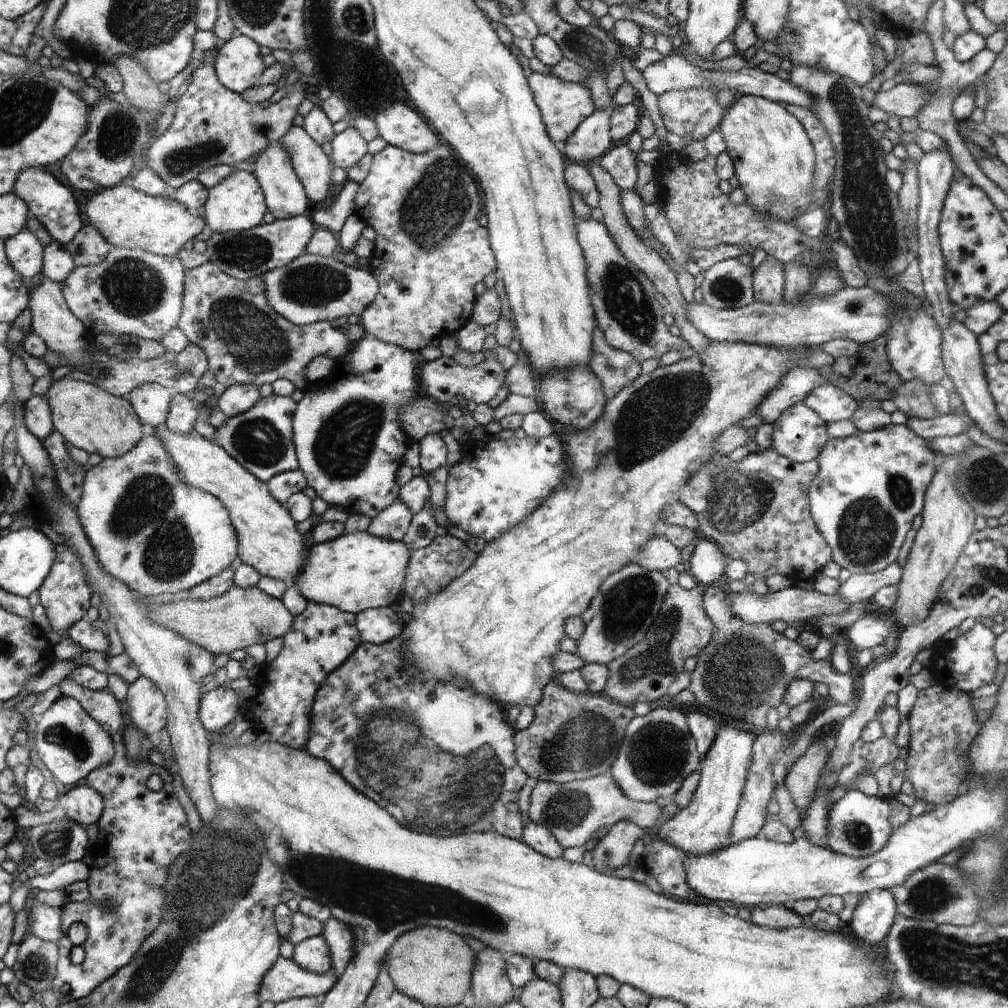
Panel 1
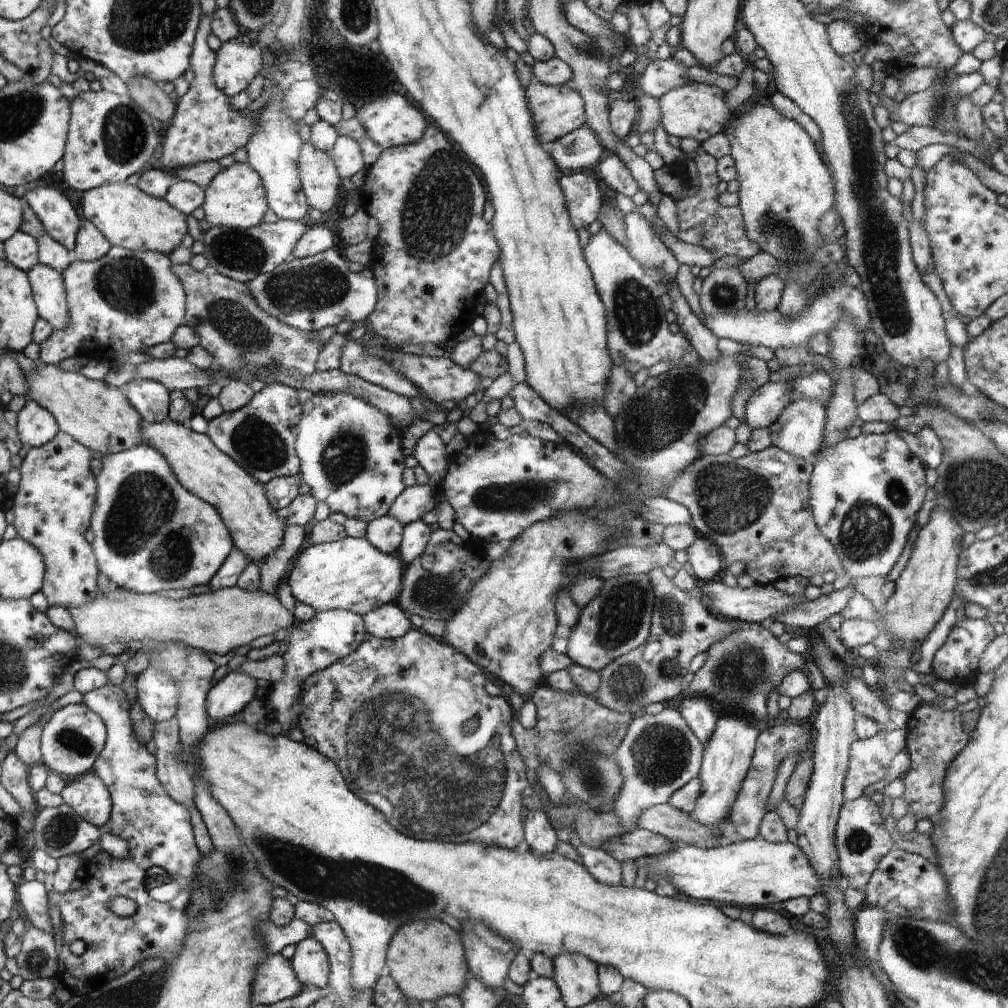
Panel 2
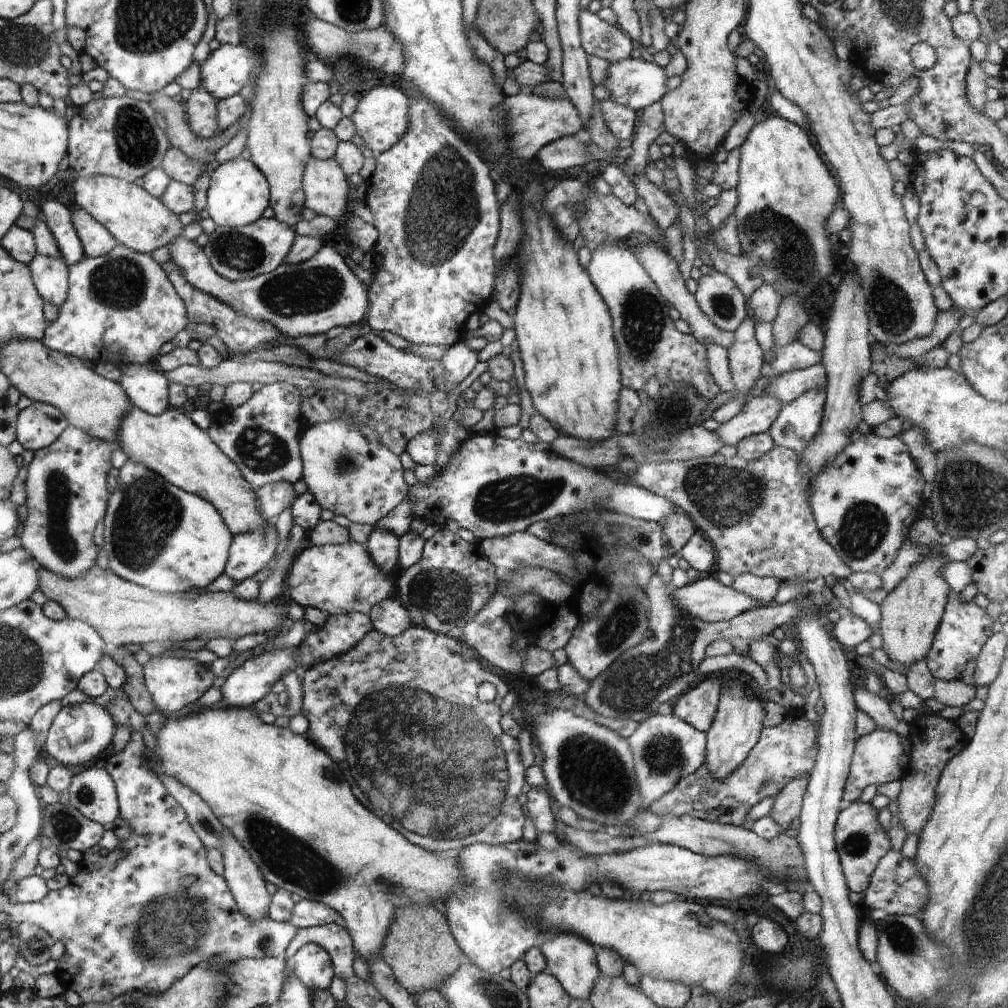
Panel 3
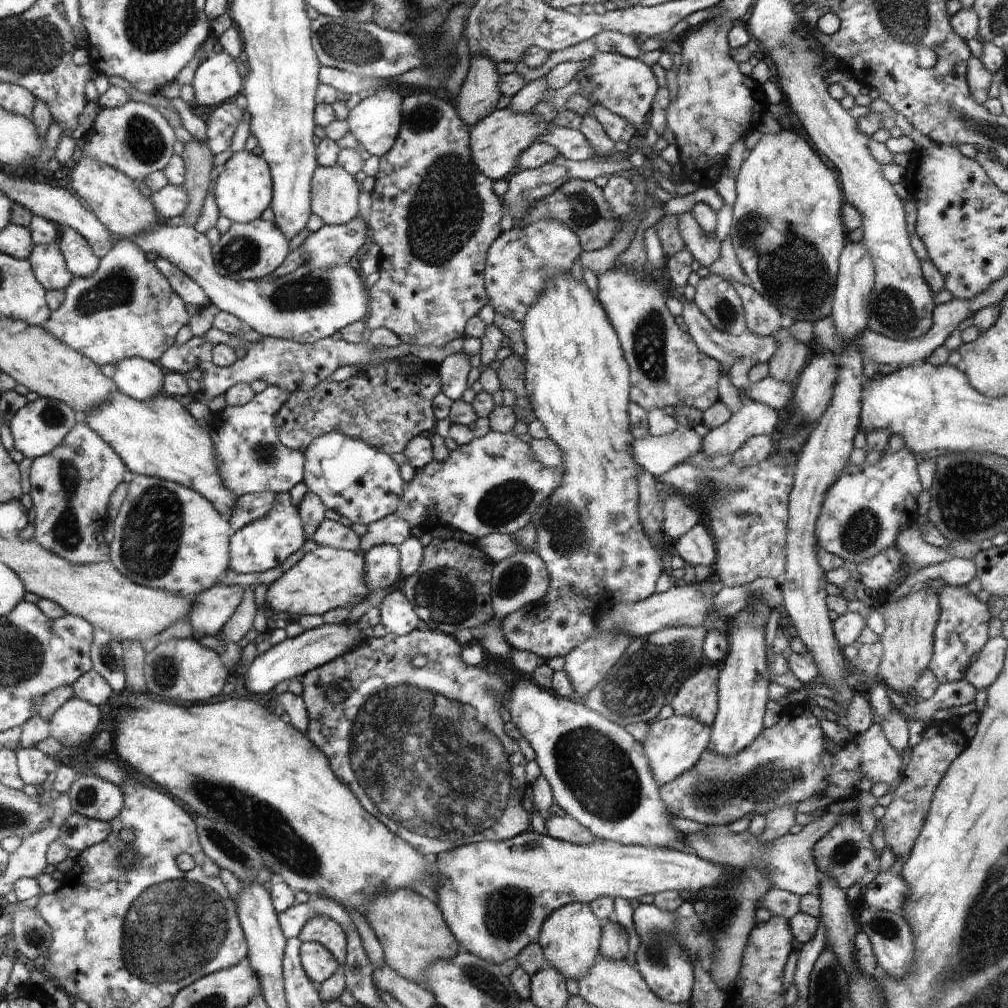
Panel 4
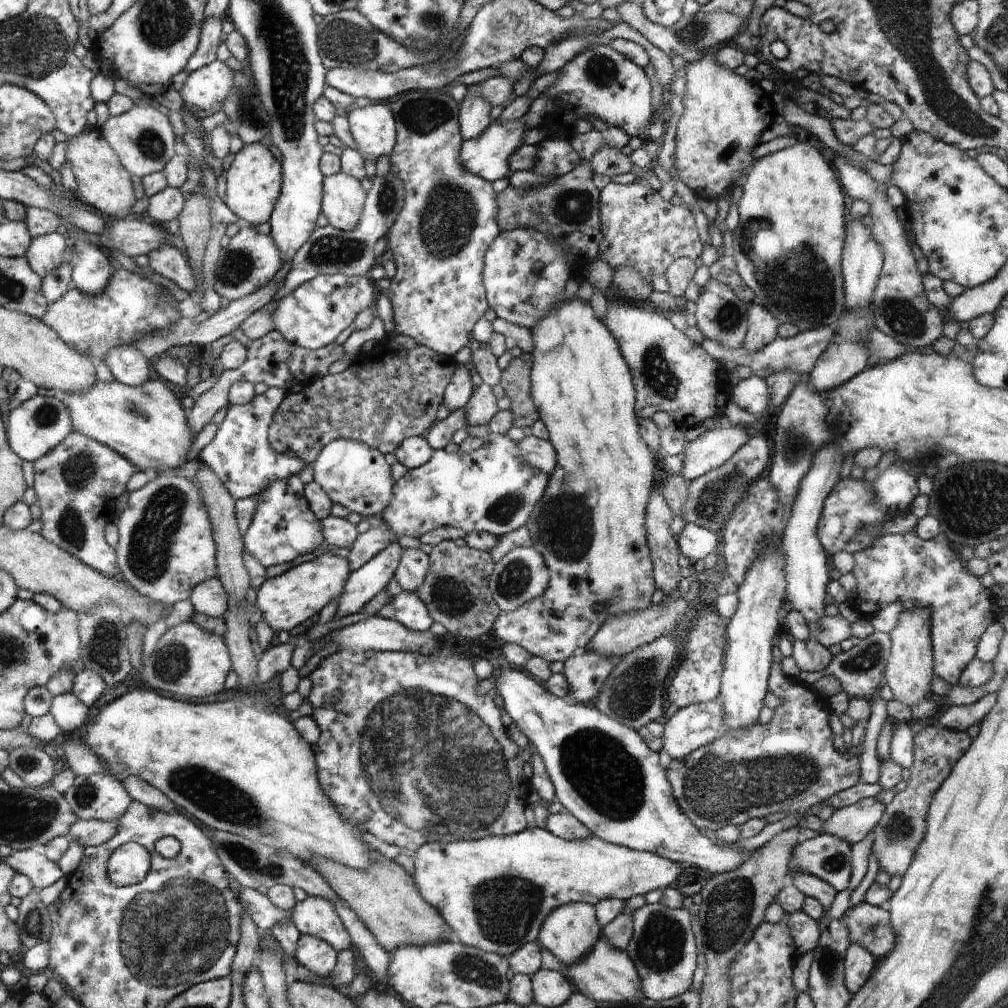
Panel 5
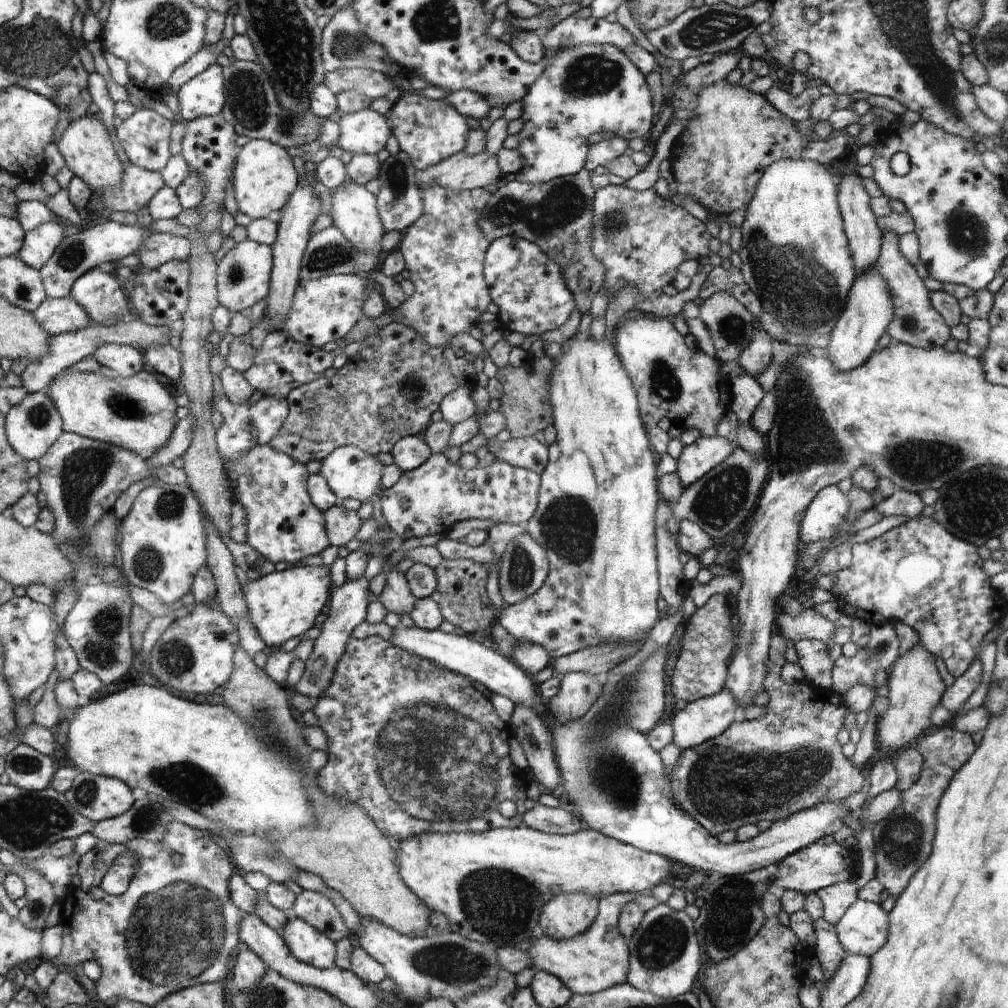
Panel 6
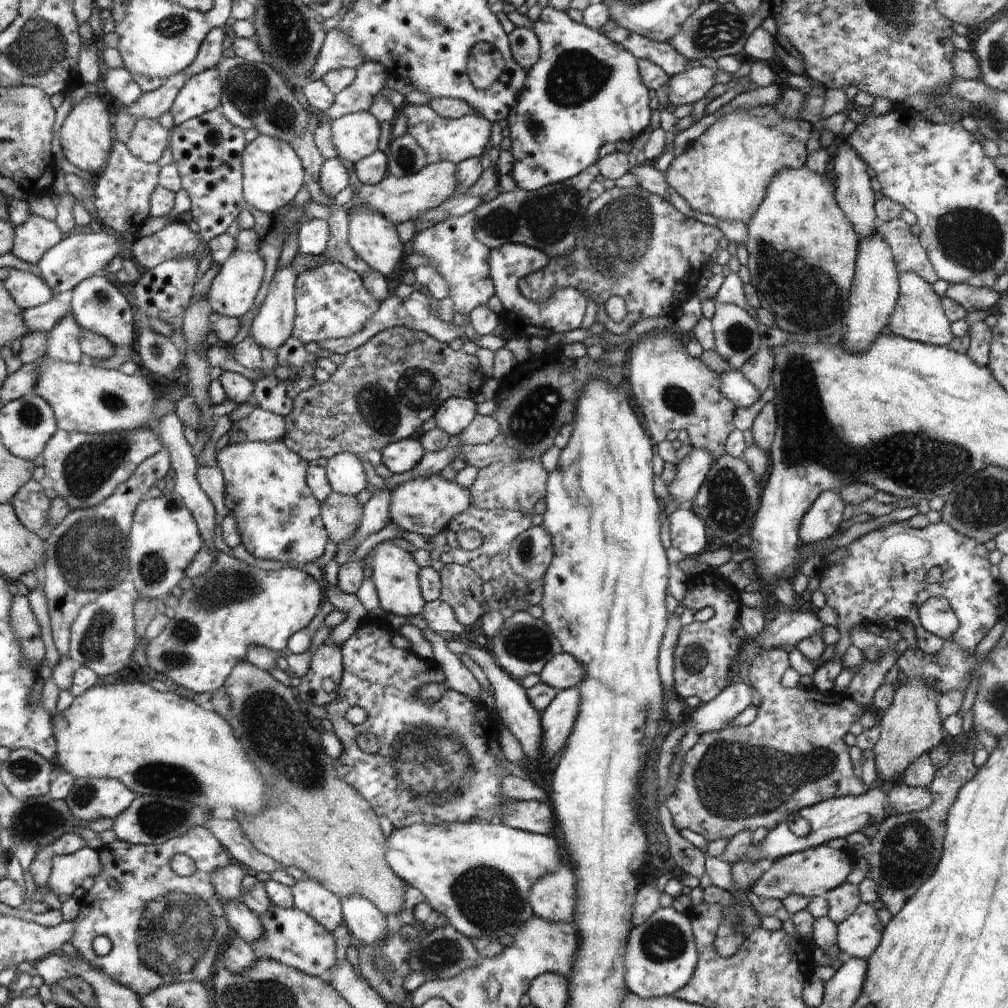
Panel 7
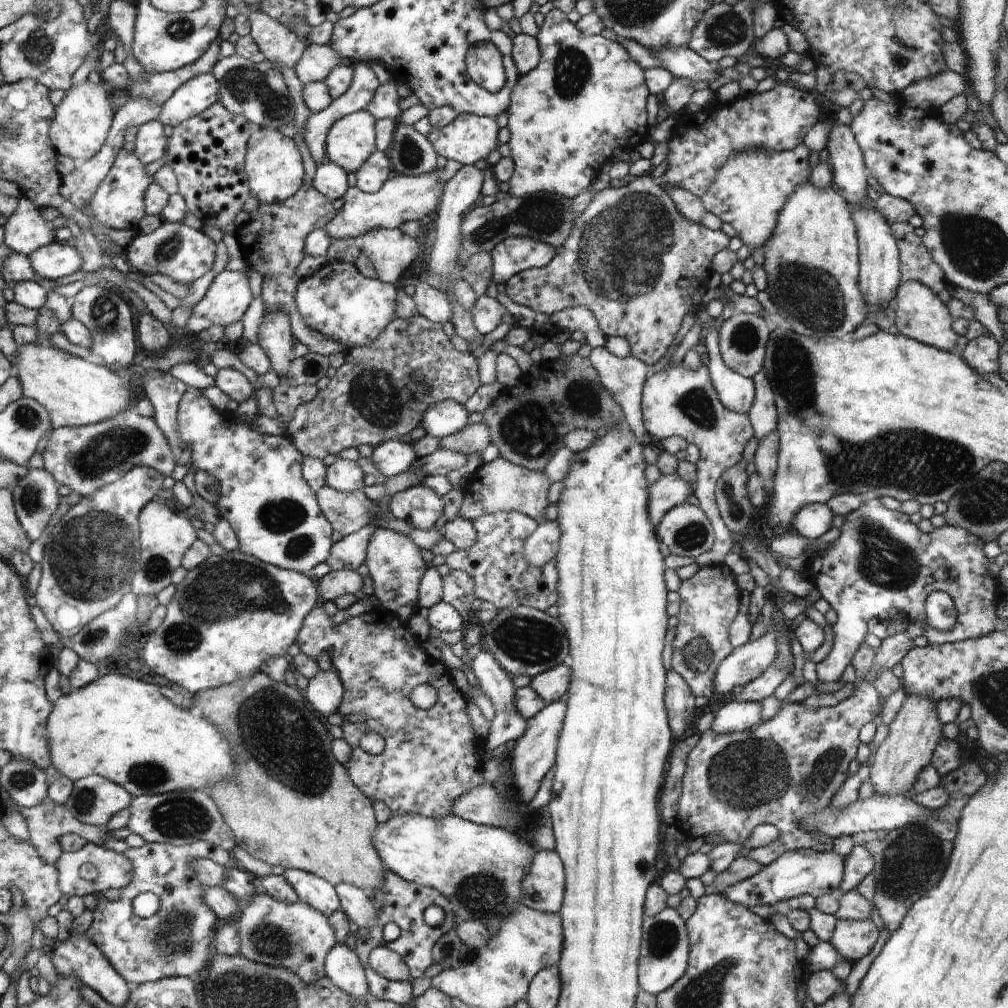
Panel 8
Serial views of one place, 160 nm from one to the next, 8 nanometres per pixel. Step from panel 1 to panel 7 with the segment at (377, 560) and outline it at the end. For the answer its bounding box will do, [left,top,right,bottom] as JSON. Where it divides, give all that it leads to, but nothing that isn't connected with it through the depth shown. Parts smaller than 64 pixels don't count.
[146,550,325,693]

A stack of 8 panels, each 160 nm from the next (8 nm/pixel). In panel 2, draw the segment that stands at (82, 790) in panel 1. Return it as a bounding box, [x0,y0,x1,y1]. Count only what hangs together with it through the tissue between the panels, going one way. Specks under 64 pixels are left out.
[61,772,114,828]

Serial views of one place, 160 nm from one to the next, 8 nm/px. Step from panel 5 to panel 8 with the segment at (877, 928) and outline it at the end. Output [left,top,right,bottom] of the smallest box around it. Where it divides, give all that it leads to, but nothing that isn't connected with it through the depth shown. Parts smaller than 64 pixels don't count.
[830,919,879,964]

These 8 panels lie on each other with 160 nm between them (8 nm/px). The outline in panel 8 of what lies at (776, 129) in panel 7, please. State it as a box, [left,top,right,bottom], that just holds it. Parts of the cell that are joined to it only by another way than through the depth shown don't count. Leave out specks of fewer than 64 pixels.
[701,144,812,251]

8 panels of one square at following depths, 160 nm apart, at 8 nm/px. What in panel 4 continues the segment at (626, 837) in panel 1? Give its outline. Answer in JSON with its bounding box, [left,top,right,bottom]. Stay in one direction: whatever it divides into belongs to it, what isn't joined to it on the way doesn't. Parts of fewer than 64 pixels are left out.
[642,715,711,786]

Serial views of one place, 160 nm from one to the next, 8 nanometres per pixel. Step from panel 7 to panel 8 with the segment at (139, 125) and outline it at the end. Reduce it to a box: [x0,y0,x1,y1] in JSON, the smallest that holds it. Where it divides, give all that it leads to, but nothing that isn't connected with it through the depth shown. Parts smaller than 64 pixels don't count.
[133,120,166,165]

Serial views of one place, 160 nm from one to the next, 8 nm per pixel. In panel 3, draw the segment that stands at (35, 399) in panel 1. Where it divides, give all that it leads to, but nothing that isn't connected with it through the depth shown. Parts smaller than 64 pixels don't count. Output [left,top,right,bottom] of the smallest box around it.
[16,401,69,451]

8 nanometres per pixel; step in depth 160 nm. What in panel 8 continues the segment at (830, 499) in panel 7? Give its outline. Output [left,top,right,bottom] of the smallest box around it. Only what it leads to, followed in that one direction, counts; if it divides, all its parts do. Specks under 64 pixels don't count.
[791,503,834,541]

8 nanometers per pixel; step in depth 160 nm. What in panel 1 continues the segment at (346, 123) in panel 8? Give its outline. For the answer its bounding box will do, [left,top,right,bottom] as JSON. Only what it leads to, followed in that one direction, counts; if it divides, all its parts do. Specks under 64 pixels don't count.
[374,102,436,153]

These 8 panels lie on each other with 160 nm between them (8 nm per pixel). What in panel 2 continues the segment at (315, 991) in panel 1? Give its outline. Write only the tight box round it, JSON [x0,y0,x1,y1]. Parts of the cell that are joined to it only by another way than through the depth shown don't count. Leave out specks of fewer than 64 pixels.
[252,953,305,1006]

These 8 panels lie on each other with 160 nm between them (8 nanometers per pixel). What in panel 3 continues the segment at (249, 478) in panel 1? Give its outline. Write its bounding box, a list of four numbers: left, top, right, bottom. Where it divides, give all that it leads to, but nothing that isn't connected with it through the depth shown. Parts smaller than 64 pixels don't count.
[117,405,271,535]

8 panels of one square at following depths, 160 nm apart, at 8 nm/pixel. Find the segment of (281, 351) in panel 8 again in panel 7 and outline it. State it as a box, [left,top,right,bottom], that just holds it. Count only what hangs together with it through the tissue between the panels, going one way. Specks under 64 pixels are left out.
[251,267,298,354]

